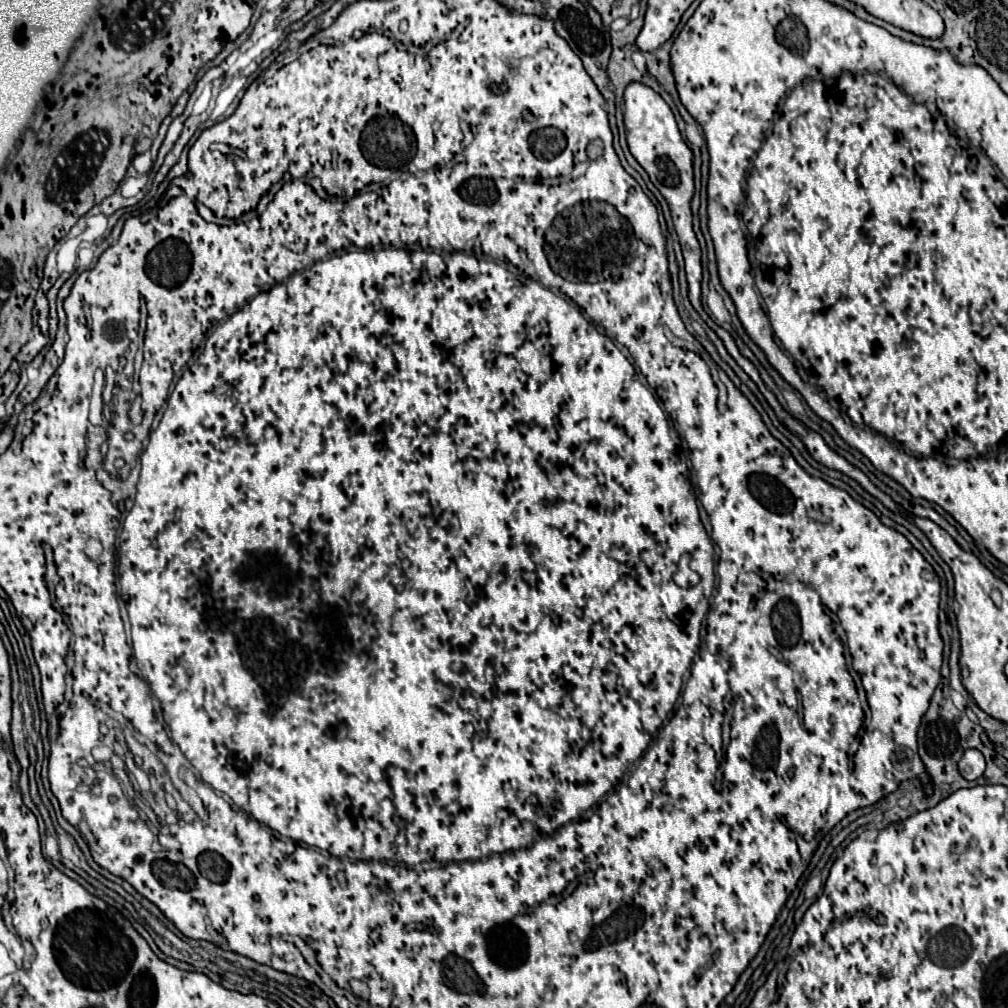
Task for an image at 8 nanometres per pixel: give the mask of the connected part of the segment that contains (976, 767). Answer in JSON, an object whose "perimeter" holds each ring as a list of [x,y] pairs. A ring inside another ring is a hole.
{"perimeter":[[[966,750],[959,760],[959,772],[965,780],[977,780],[985,772],[985,758],[979,750]]]}

